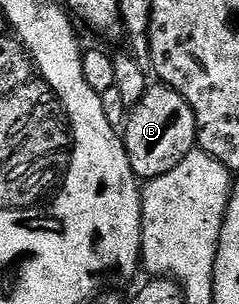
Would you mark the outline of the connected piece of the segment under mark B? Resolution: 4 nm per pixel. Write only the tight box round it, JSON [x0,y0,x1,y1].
[124,85,198,180]

